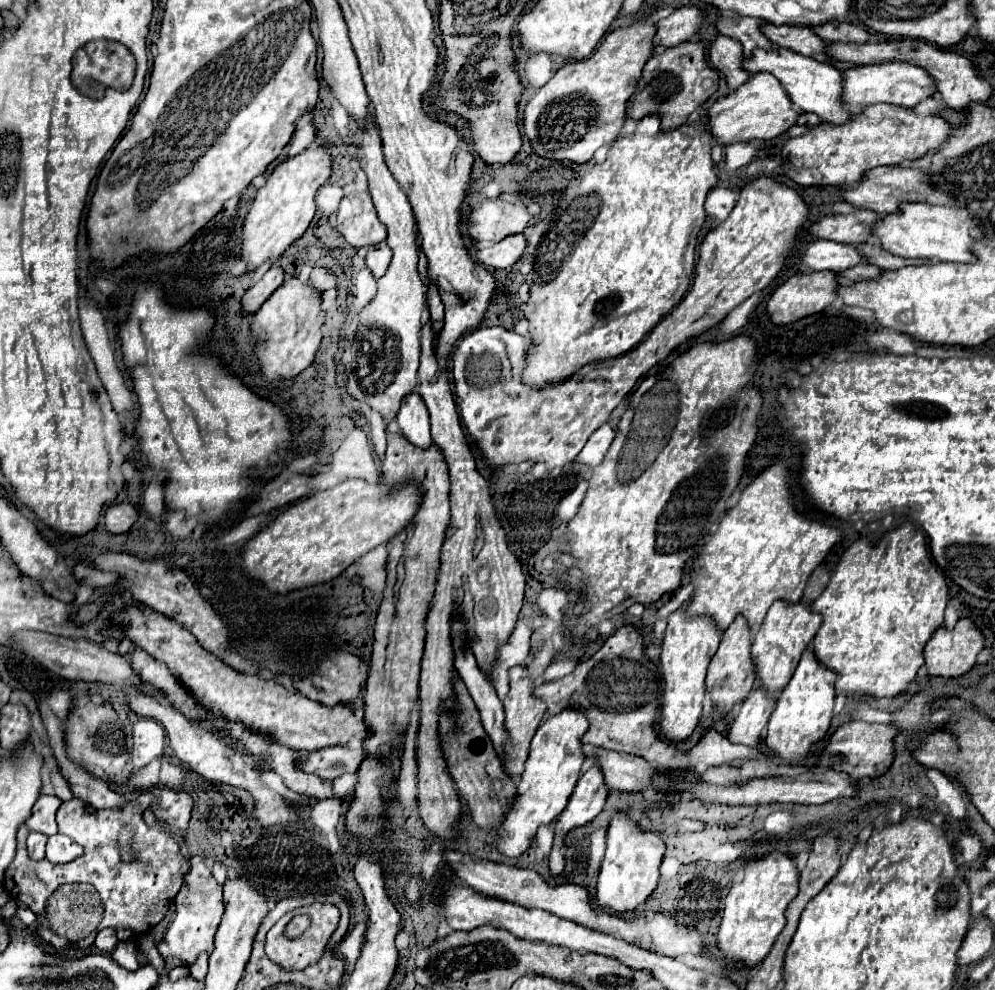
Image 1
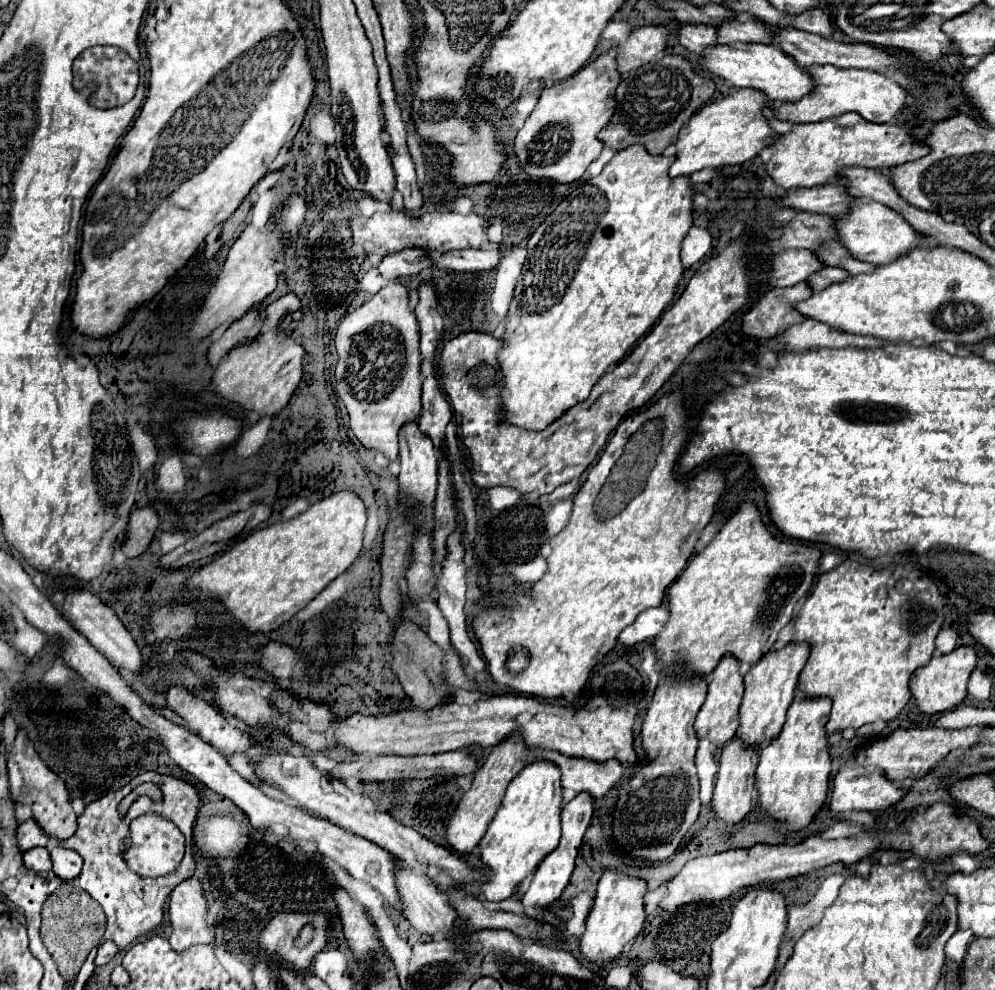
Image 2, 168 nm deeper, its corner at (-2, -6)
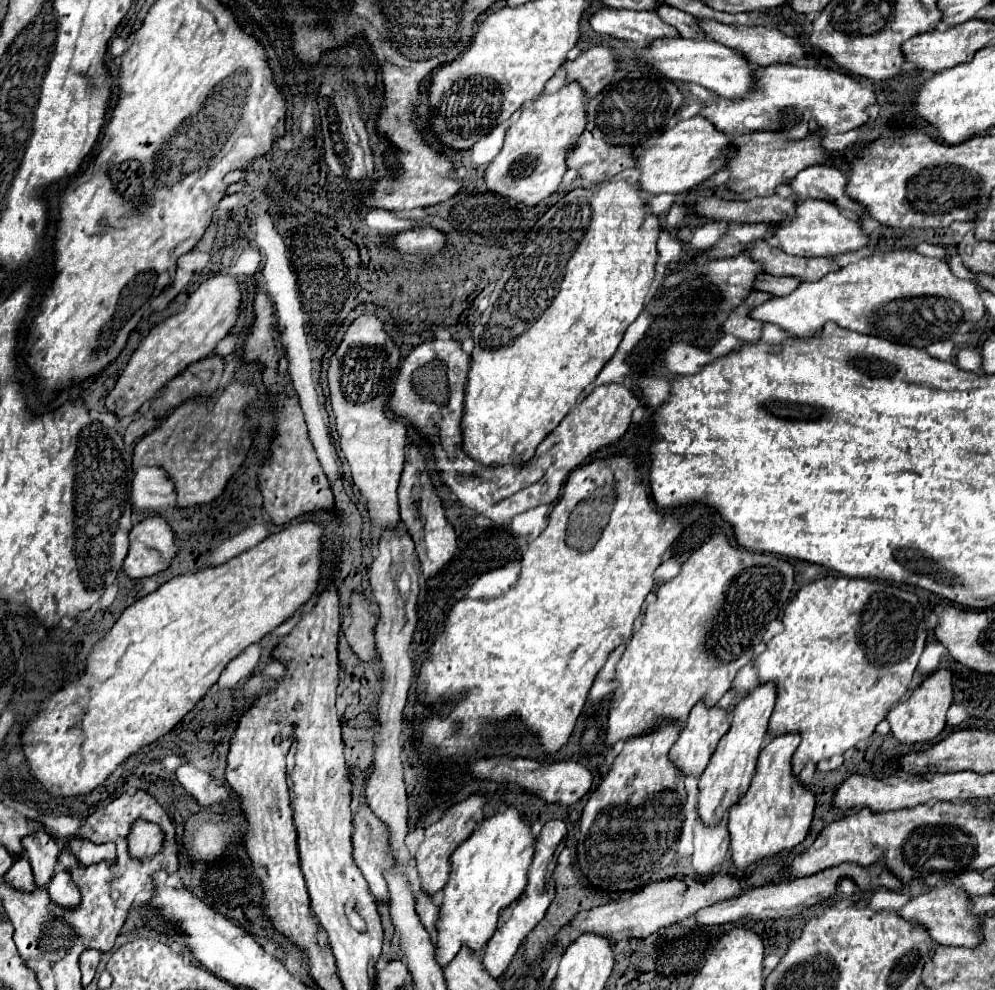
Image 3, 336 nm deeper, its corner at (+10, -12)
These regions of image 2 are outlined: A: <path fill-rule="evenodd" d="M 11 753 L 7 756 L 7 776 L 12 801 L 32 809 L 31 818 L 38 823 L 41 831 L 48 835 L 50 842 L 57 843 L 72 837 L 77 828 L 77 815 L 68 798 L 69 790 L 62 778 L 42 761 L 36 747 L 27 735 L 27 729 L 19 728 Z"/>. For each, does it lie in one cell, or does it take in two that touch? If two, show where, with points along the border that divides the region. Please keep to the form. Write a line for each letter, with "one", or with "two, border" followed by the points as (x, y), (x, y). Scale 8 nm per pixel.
A: one

